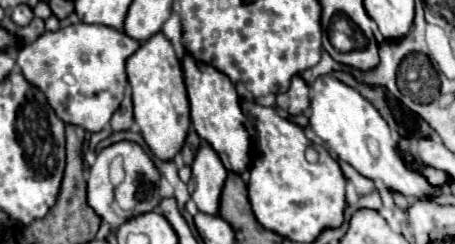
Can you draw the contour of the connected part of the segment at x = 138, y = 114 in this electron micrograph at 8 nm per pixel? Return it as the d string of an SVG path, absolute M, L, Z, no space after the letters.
M154 34L140 48L128 58L126 74L132 88L132 102L134 102L134 120L140 126L140 134L152 154L160 160L172 160L188 134L190 126L190 108L186 86L182 78L180 60L174 52L172 42L162 34Z

